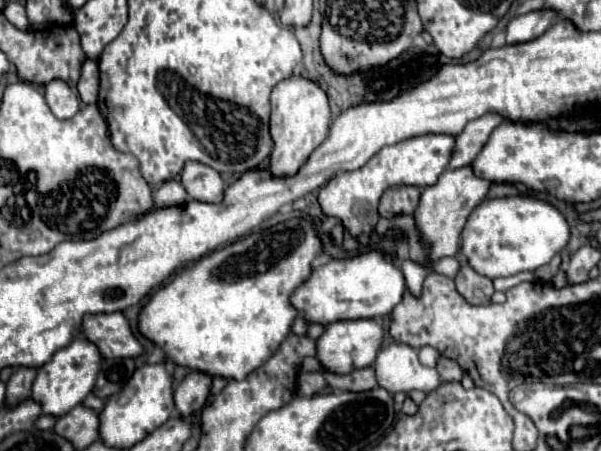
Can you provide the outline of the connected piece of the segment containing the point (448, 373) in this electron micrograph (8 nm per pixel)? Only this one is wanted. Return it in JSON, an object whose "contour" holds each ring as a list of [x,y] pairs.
{"contour":[[[438,359],[438,365],[436,365],[436,371],[440,375],[440,383],[460,383],[462,381],[462,369],[458,367],[456,361],[450,361],[450,359]]]}

